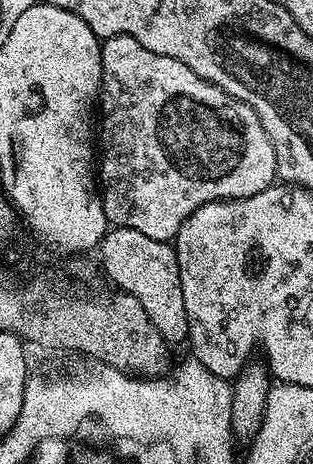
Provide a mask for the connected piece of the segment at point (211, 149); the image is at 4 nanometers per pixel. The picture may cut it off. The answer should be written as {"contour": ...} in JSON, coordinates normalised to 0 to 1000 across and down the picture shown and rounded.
{"contour":[[[377,73],[339,84],[326,93],[323,147],[329,149],[329,181],[323,188],[323,254],[329,246],[329,274],[310,280],[310,401],[329,422],[329,446],[345,481],[358,489],[396,487],[438,491],[460,509],[486,517],[546,522],[588,474],[629,448],[671,435],[712,435],[725,427],[780,427],[808,422],[847,405],[859,405],[885,384],[879,371],[879,338],[872,310],[859,310],[859,293],[847,293],[847,276],[834,276],[834,259],[821,259],[821,241],[796,233],[770,216],[732,207],[706,190],[693,190],[668,172],[629,164],[617,147],[591,147],[578,129],[553,129],[540,121],[514,121],[502,112],[476,112],[425,78]]]}

